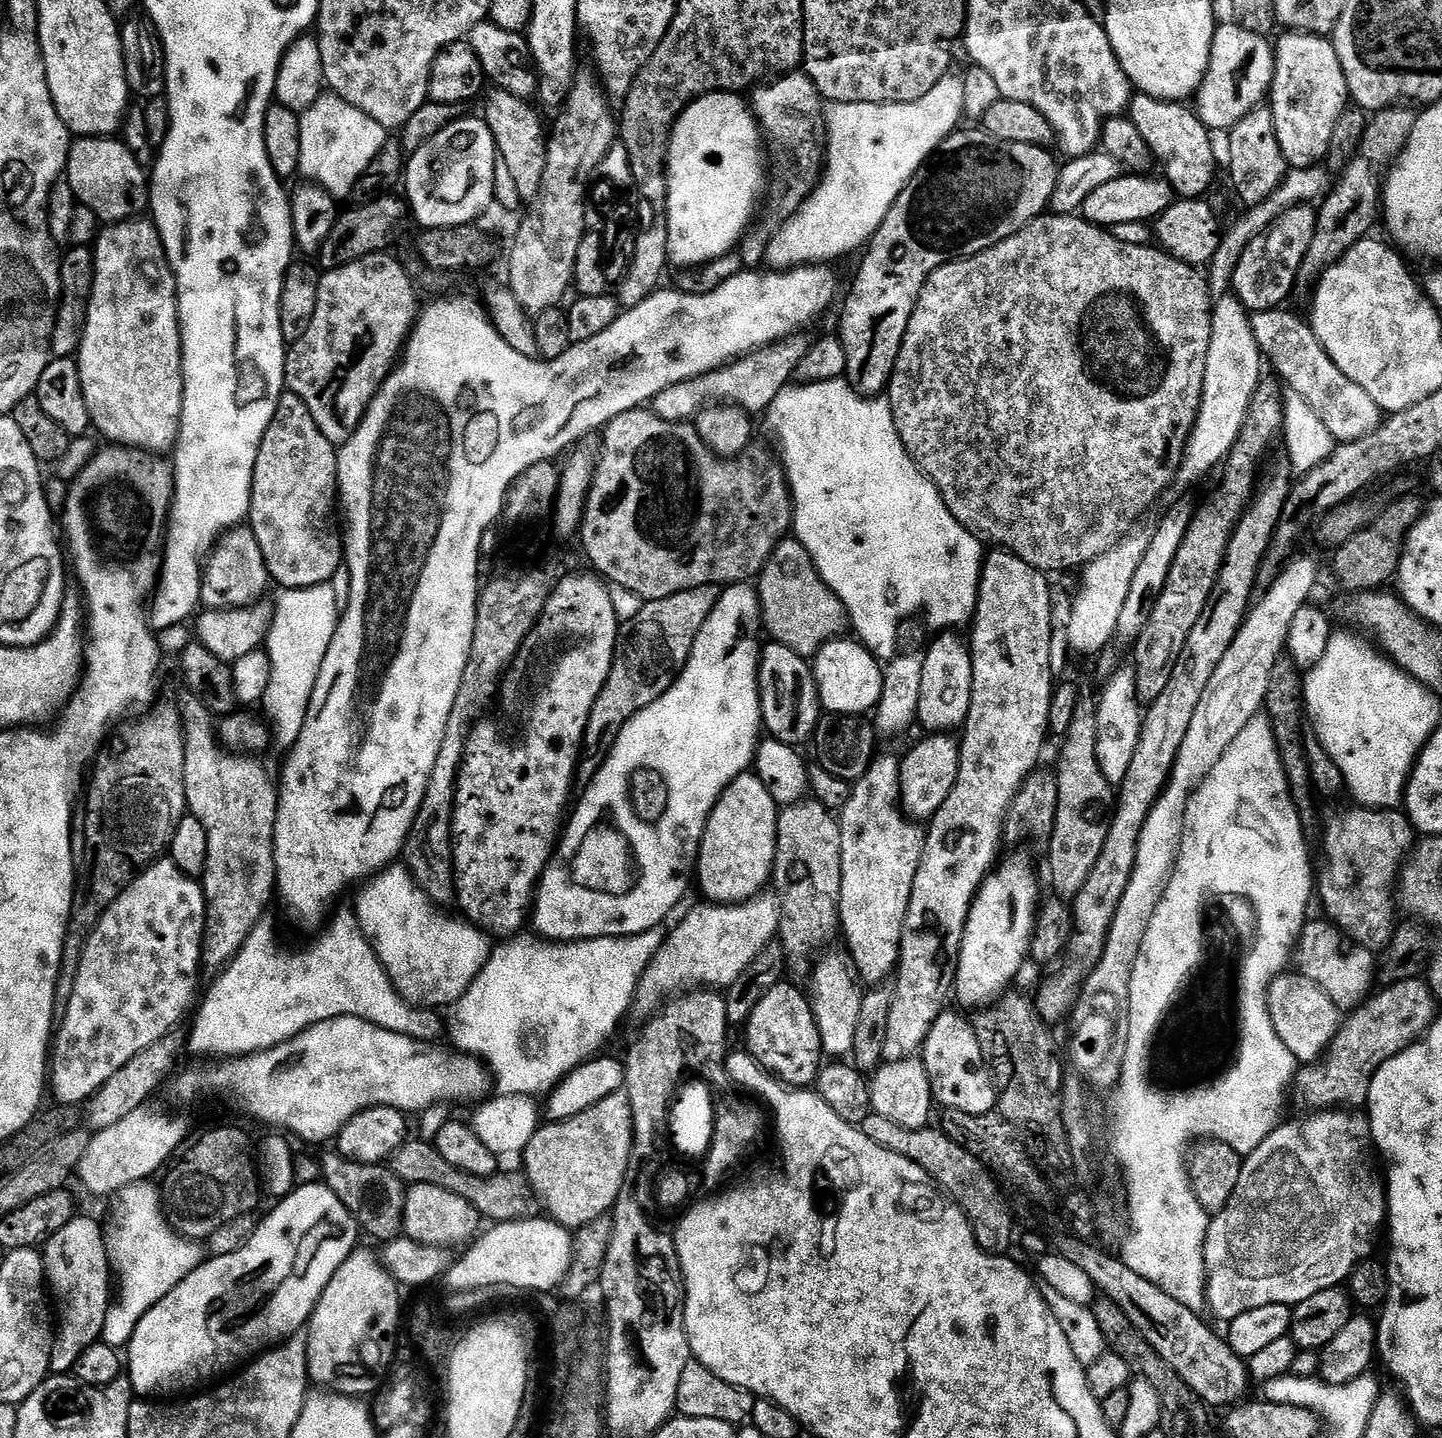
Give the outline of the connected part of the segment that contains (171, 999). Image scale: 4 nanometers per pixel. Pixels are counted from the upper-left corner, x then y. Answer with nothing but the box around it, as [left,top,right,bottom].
[50,858,207,1105]

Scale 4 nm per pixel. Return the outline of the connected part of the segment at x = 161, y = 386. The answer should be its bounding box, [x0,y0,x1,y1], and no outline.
[78,218,184,454]

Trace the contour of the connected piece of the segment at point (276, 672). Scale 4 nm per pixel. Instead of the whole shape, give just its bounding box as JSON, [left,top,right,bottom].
[261,585,341,745]

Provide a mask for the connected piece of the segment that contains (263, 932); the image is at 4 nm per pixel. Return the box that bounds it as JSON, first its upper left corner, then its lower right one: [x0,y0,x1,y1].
[188,907,446,1058]

